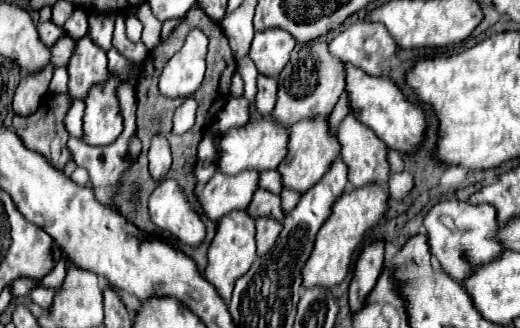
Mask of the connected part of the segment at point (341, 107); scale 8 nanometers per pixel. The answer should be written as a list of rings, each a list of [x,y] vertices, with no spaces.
[[[344,92],[342,96],[340,96],[340,100],[336,102],[336,108],[334,108],[334,112],[332,112],[332,120],[330,120],[330,128],[332,130],[336,130],[338,128],[338,124],[346,118],[350,114],[350,108],[348,108],[348,92]]]

